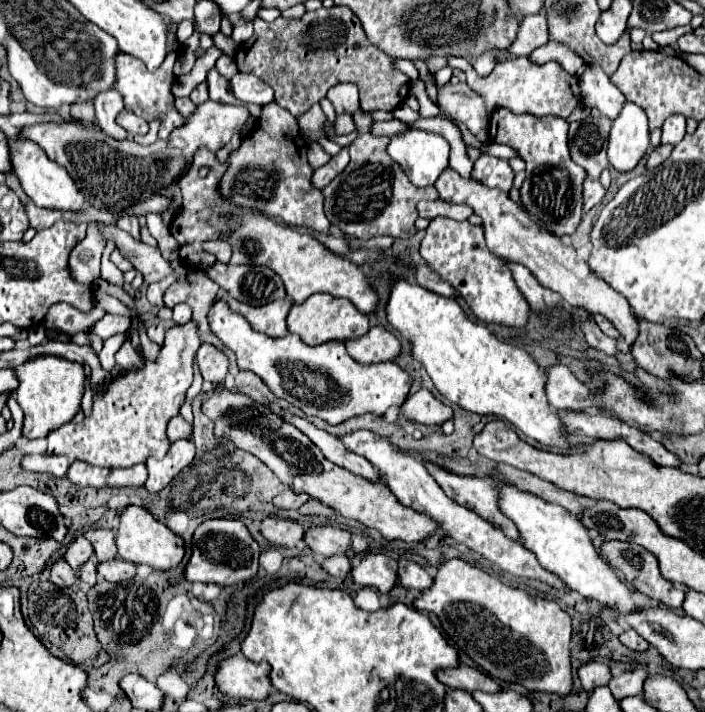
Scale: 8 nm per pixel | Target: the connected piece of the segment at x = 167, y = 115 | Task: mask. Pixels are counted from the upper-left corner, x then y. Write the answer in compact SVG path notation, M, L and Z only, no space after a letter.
M180 51L168 53L164 65L158 71L154 71L154 73L150 73L140 59L134 59L134 57L126 55L126 53L118 53L116 55L116 69L118 69L116 91L122 93L128 111L136 113L138 117L144 117L146 121L154 121L154 119L162 121L162 139L168 139L170 133L172 133L172 129L176 129L176 127L180 127L180 125L186 123L186 119L176 111L176 107L174 107L174 95L170 91L172 81L174 81L172 67L174 67L176 55L180 55Z

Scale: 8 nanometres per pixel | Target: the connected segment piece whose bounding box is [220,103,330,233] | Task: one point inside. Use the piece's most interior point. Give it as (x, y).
(269, 172)

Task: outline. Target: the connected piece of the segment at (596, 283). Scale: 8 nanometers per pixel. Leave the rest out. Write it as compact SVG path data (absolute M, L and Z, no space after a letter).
M446 169L434 185L438 189L438 195L442 201L448 203L466 203L474 209L476 215L484 219L484 235L488 249L498 255L506 257L508 261L520 263L530 269L530 273L550 291L556 291L562 295L562 299L572 305L588 311L590 315L604 315L624 337L624 341L632 347L638 337L638 321L622 293L612 289L606 281L600 281L598 277L592 277L588 273L588 263L578 259L576 249L572 245L564 245L556 235L542 229L536 221L530 219L530 215L514 203L508 193L502 193L500 189L490 189L486 185L480 185L478 181L460 177L454 169Z

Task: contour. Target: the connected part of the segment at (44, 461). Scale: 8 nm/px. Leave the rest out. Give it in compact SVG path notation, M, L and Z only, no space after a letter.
M26 455L22 461L24 469L28 471L44 471L44 473L52 473L56 477L64 477L68 467L72 465L72 461L68 457L58 457L58 455Z

